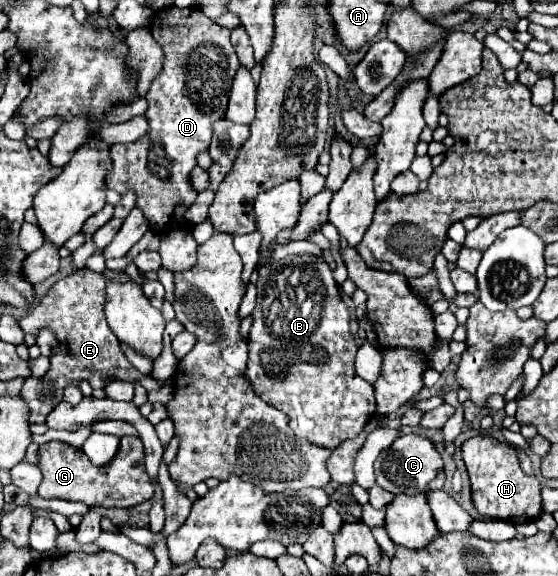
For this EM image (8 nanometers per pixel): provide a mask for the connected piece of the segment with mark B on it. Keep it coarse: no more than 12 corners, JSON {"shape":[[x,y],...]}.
{"shape":[[329,265],[259,267],[247,377],[317,447],[375,415]]}

